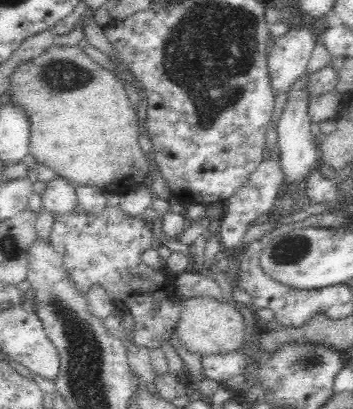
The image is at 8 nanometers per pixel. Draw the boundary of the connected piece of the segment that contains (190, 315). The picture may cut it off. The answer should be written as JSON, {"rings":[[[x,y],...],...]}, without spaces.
{"rings":[[[194,297],[184,300],[178,320],[180,343],[190,353],[200,354],[201,357],[237,351],[243,345],[246,335],[243,317],[235,305],[233,301],[224,303],[207,297]]]}

